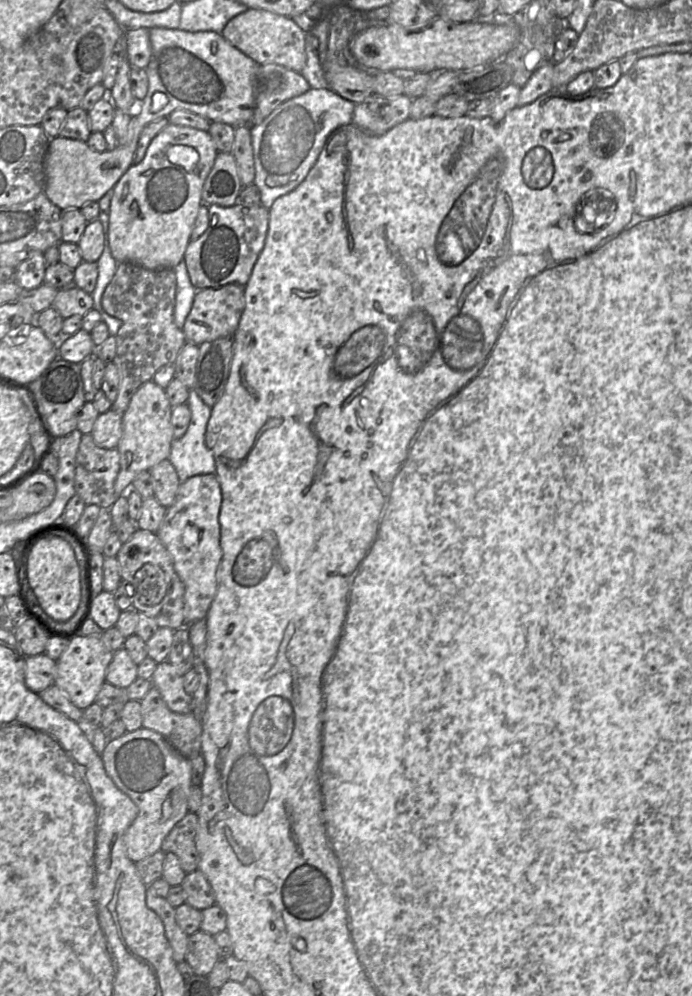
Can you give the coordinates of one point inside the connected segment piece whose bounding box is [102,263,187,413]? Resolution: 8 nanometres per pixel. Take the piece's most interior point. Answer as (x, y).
(143, 299)

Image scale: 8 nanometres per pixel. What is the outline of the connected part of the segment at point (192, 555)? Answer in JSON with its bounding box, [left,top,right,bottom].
[157,473,222,626]

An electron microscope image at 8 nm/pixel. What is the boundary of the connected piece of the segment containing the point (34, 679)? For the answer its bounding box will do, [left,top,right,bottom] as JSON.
[24,654,55,693]

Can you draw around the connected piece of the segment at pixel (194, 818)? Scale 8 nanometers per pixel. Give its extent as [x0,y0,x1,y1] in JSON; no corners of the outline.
[161,812,199,873]

